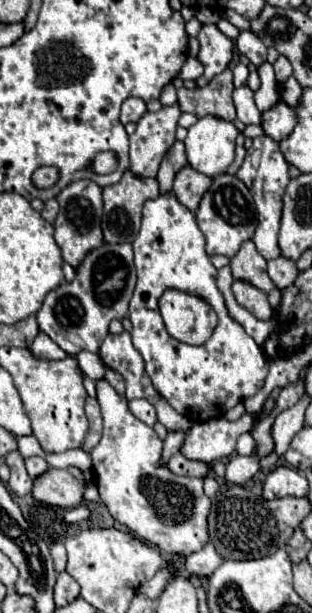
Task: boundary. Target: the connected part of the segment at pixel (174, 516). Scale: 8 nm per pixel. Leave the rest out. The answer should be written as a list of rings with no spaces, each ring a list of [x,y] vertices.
[[[106,379],[96,381],[96,391],[104,417],[104,433],[92,449],[92,469],[98,479],[96,485],[102,503],[114,521],[160,551],[180,557],[200,551],[208,543],[206,517],[210,509],[210,499],[202,491],[202,479],[178,477],[166,467],[158,467],[162,441],[154,429],[130,413],[126,399],[118,395]]]

